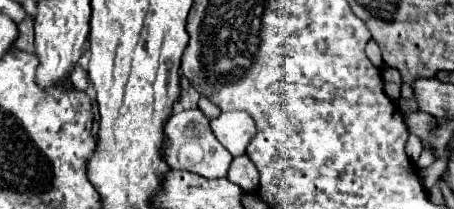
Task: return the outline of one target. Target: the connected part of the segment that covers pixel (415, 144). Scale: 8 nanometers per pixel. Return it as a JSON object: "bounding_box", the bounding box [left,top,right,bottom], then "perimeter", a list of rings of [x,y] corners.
{"bounding_box":[406,134,422,162],"perimeter":[[[412,134],[408,138],[408,142],[406,142],[406,154],[416,162],[418,156],[420,156],[420,152],[422,152],[422,140],[416,134]]]}

